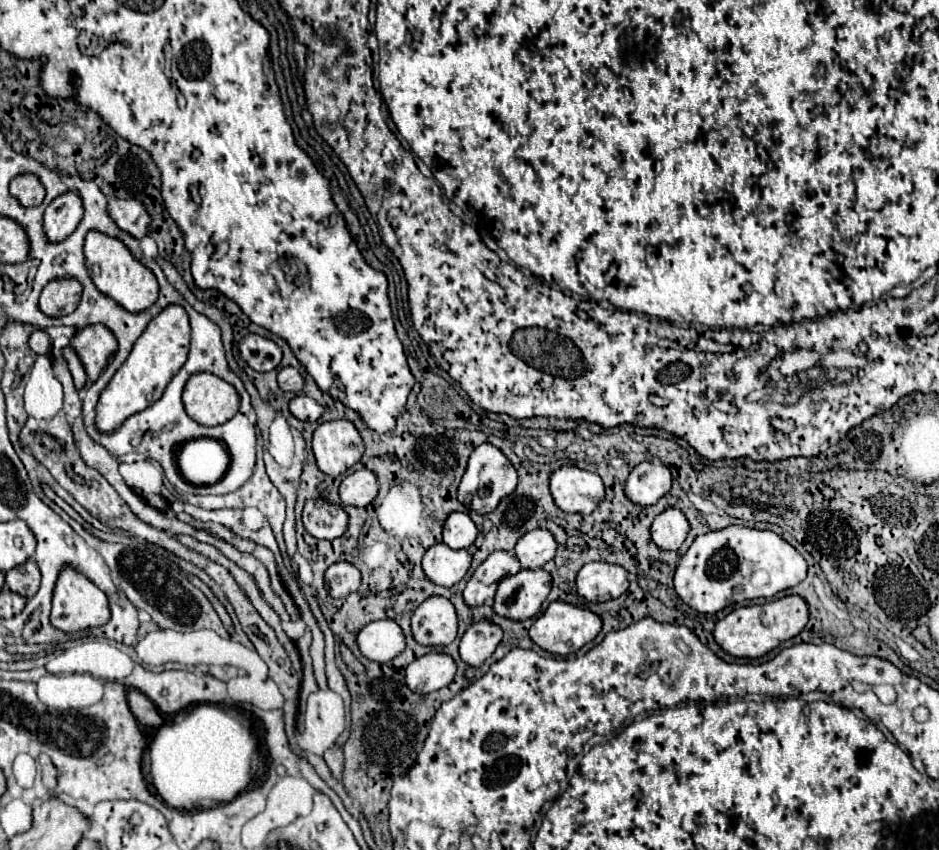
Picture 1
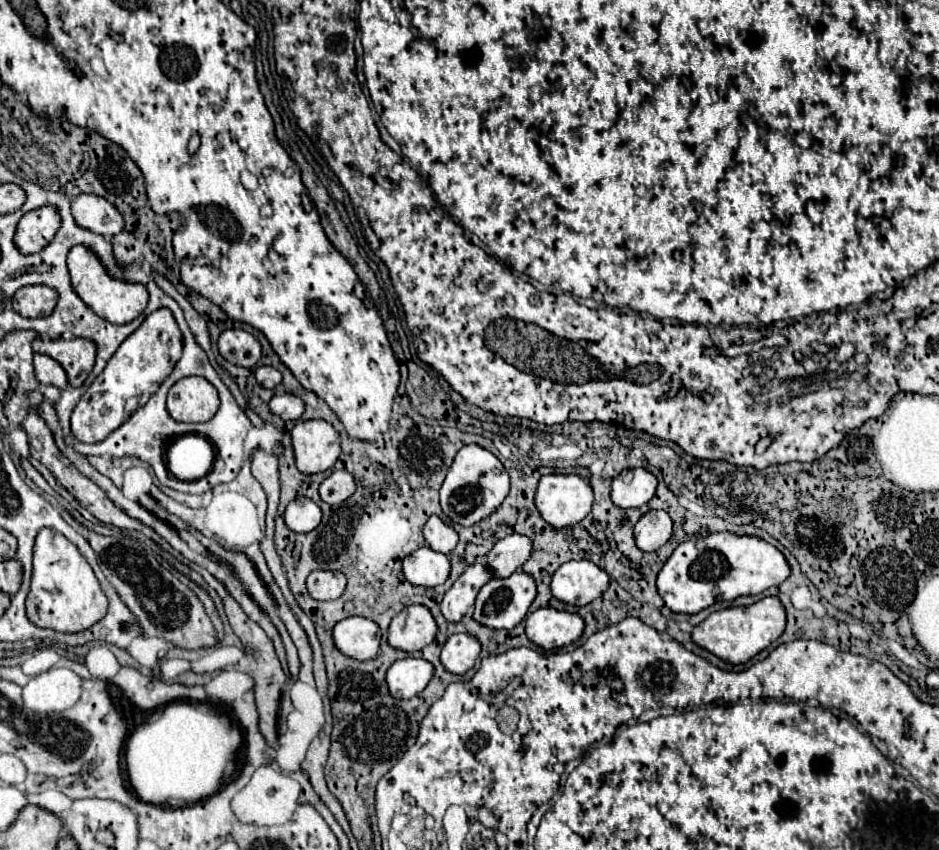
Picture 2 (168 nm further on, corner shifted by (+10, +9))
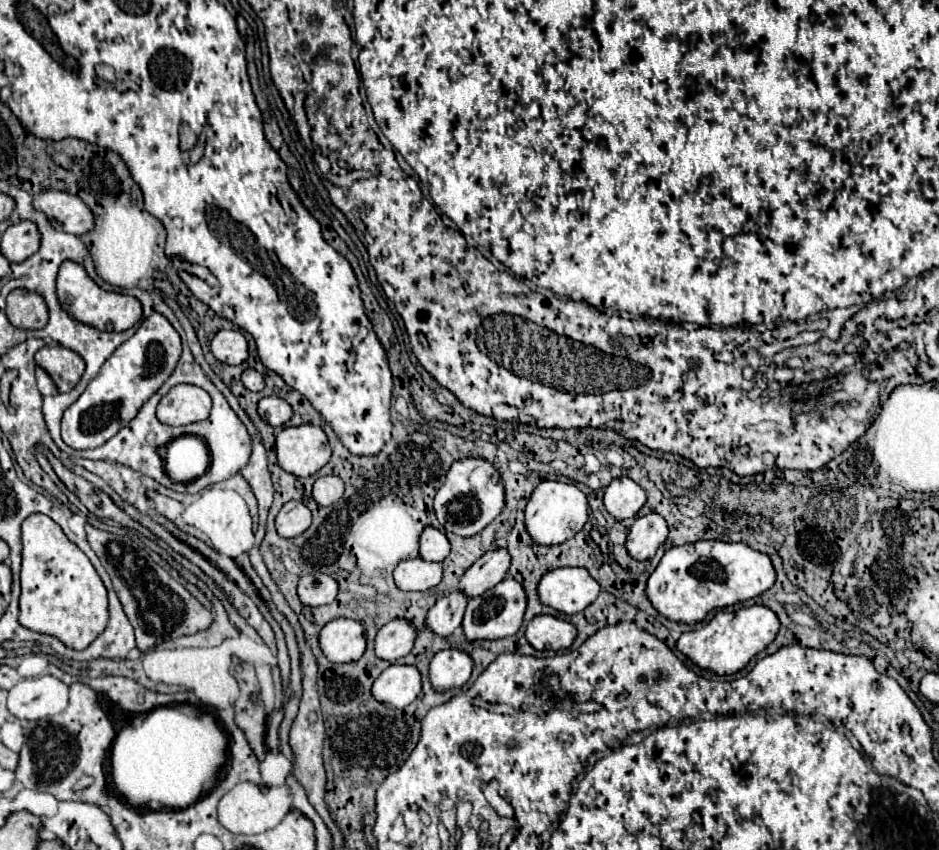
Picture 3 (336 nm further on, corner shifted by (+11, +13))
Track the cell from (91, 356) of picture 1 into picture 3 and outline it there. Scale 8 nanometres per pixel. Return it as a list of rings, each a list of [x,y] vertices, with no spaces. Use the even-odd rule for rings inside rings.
[[[64,346],[40,350],[36,354],[36,364],[50,374],[58,392],[70,392],[84,372],[84,360],[72,354],[72,350],[64,350]]]

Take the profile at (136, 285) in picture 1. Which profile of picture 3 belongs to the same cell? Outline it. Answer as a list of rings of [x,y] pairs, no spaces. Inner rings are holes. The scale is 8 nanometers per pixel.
[[[62,262],[60,270],[58,270],[58,278],[56,278],[56,294],[58,294],[58,302],[62,304],[62,308],[80,324],[88,324],[94,326],[96,330],[108,330],[110,332],[122,332],[132,328],[140,318],[142,318],[142,306],[136,298],[130,296],[122,296],[116,292],[106,292],[100,286],[96,286],[86,270],[76,264],[76,262]]]

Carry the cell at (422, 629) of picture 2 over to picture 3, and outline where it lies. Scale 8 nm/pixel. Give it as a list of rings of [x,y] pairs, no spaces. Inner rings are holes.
[[[392,620],[382,626],[374,640],[374,652],[378,658],[394,662],[412,650],[416,628],[406,620]]]

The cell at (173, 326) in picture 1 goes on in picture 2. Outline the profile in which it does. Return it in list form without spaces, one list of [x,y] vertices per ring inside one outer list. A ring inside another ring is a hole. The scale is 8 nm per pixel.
[[[159,308],[151,312],[141,326],[125,338],[117,352],[107,362],[105,370],[93,380],[87,392],[81,396],[79,404],[71,416],[71,430],[81,442],[99,442],[125,420],[125,402],[131,396],[139,396],[139,406],[143,406],[155,392],[157,386],[171,374],[175,362],[181,358],[181,330],[169,308]]]

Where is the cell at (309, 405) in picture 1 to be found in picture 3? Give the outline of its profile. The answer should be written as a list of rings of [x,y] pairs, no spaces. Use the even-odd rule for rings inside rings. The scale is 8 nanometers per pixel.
[[[268,396],[258,402],[258,416],[270,426],[284,426],[292,418],[292,408],[286,400]]]

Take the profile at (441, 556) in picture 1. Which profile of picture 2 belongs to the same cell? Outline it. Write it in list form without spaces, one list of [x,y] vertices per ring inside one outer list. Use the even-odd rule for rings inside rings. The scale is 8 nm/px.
[[[421,546],[403,560],[403,574],[411,584],[437,586],[449,578],[451,560],[447,554],[435,552],[429,546]]]

